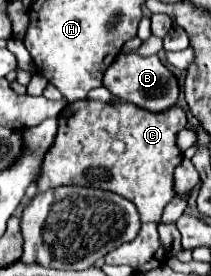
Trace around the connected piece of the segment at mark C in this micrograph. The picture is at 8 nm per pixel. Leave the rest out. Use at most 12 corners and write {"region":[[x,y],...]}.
{"region":[[68,103],[40,191],[100,187],[160,223],[184,159],[178,105]]}

